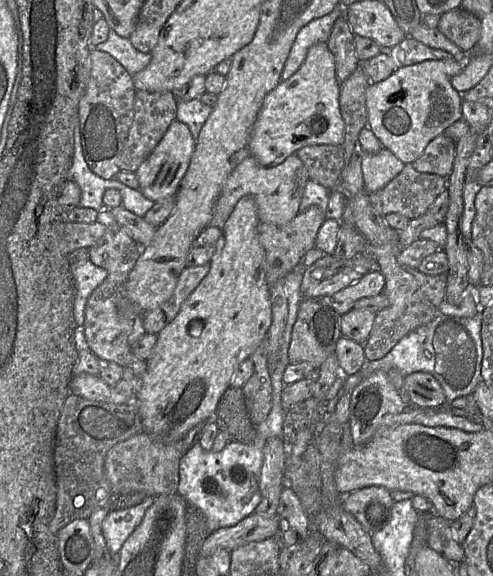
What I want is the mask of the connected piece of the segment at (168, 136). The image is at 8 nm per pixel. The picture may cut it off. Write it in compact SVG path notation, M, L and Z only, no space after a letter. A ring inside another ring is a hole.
M175 119L152 153L135 171L141 193L155 203L175 196L180 182L188 170L195 144L196 141L188 126Z

